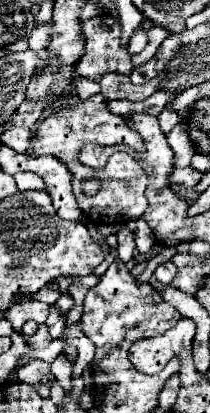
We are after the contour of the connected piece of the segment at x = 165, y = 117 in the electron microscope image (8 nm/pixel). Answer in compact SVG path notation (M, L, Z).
M164 108L160 114L158 114L158 122L160 122L160 128L162 128L162 132L164 134L168 134L178 122L180 122L180 118L178 118L178 114L176 112L172 112L170 108Z

